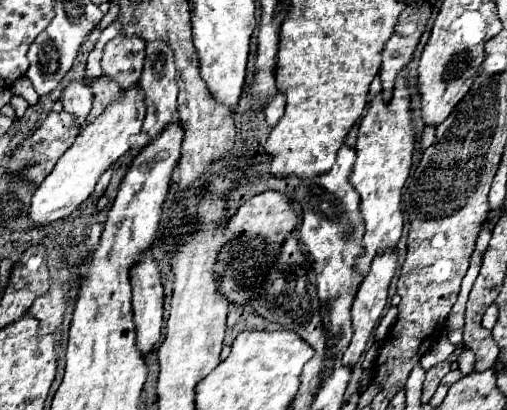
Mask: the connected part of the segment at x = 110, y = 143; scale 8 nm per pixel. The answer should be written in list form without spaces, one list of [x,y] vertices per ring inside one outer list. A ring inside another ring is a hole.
[[[134,86],[130,88],[130,92],[122,94],[122,100],[110,104],[110,108],[106,108],[106,112],[102,112],[102,116],[98,116],[92,124],[86,124],[78,134],[76,142],[64,152],[64,156],[56,162],[54,170],[36,188],[28,212],[32,224],[46,226],[60,218],[70,216],[92,194],[104,170],[110,168],[122,154],[130,150],[130,136],[140,132],[144,114],[146,114],[146,106],[142,98],[142,90]]]

